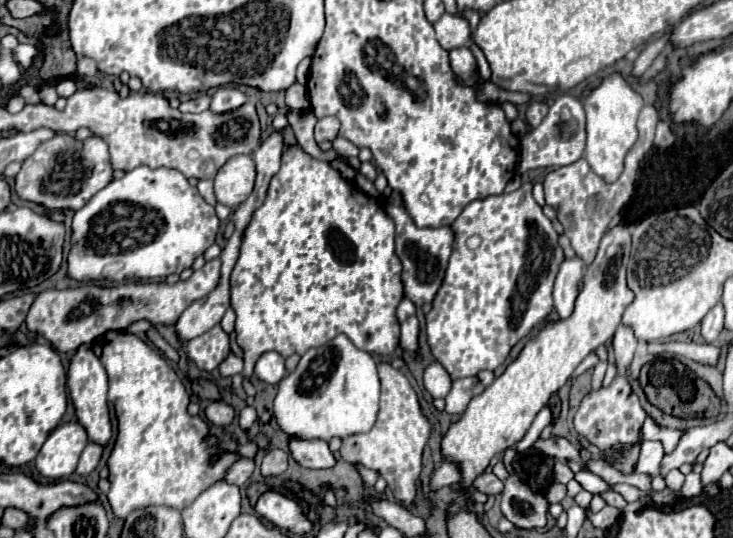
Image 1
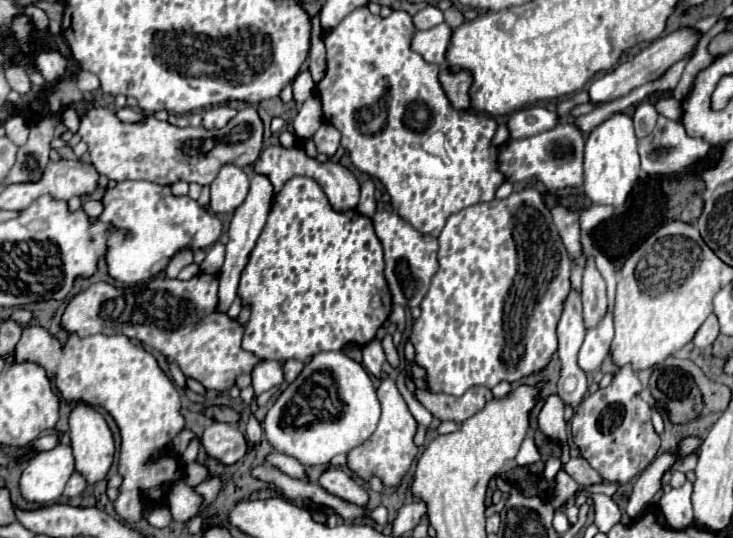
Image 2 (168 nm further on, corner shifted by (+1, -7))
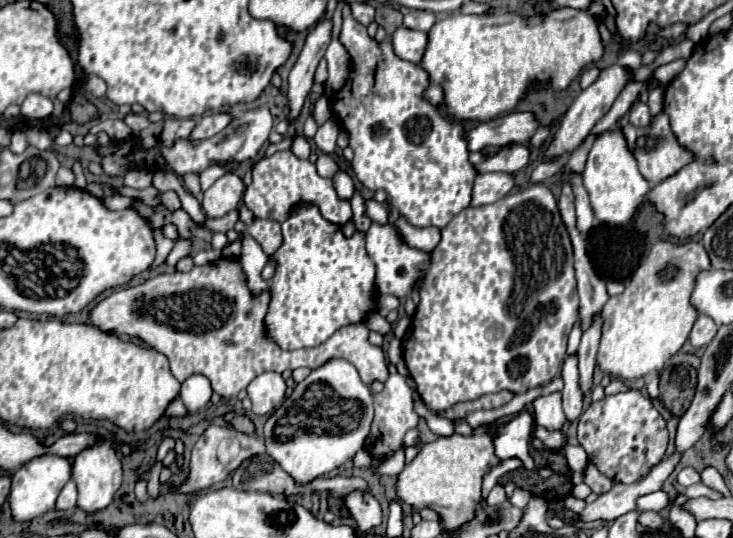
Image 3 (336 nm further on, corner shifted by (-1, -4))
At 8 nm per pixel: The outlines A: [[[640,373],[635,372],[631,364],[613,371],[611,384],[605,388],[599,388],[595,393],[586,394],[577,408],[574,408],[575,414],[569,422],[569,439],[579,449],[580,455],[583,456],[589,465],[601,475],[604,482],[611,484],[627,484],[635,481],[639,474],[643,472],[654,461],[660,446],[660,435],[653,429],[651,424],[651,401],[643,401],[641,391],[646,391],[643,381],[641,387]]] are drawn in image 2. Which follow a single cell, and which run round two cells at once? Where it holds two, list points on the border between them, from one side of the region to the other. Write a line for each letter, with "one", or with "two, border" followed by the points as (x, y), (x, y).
A: one

